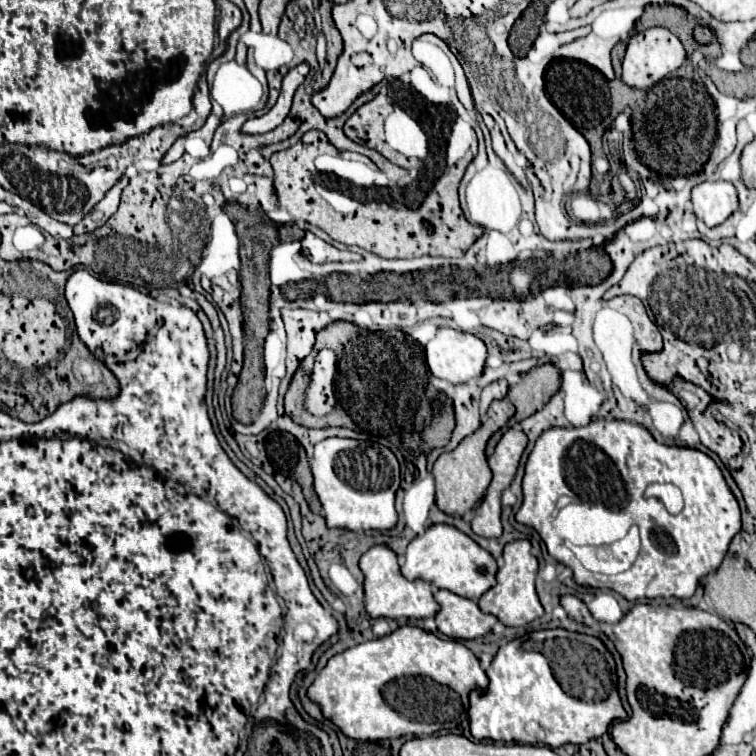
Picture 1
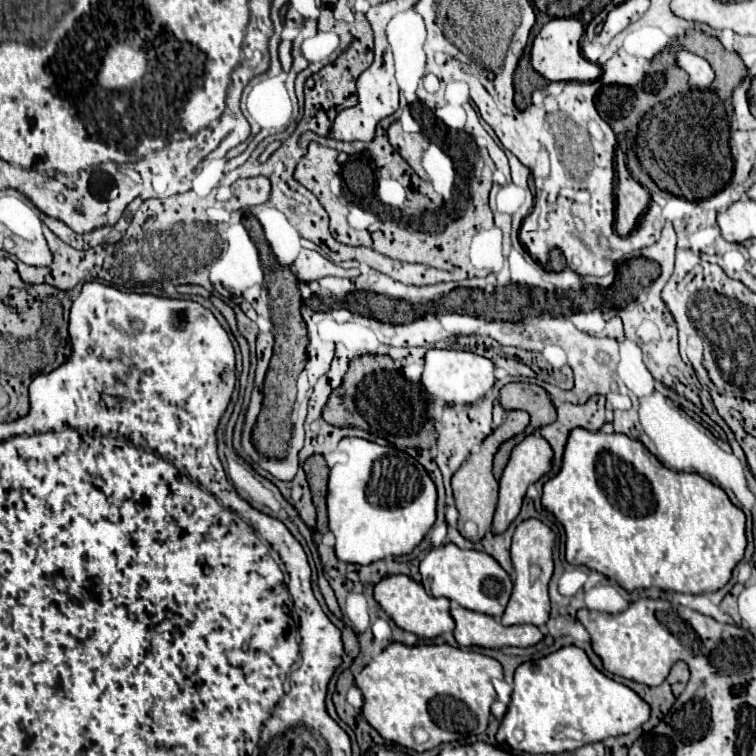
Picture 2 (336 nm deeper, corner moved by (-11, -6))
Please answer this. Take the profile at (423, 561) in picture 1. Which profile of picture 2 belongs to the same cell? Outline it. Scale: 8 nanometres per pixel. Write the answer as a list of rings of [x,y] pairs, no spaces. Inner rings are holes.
[[[452,542],[432,548],[422,558],[420,576],[422,586],[430,596],[444,596],[468,610],[488,616],[502,616],[512,592],[512,580],[508,572],[490,554],[480,550],[462,550]]]

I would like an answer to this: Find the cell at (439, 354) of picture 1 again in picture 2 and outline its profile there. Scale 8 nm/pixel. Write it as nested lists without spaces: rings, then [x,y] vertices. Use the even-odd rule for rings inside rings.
[[[428,350],[422,384],[432,398],[440,398],[450,404],[472,404],[494,386],[494,364],[488,358],[472,352]]]

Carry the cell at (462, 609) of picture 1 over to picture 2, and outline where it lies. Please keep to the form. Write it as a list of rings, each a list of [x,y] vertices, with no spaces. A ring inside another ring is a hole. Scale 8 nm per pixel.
[[[454,602],[450,614],[456,622],[454,638],[460,646],[480,646],[480,648],[532,646],[542,640],[542,632],[532,624],[502,626],[496,618],[466,610]]]

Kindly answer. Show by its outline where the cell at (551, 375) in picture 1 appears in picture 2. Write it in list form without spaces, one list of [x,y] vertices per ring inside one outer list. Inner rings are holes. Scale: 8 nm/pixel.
[[[510,382],[500,390],[500,404],[504,410],[526,410],[530,414],[530,428],[538,430],[556,420],[556,408],[550,394],[530,382]]]

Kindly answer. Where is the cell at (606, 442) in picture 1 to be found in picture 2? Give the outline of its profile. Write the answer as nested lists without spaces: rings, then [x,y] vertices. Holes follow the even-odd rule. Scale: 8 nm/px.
[[[574,428],[568,436],[568,442],[564,446],[564,456],[562,456],[562,466],[560,472],[550,478],[544,484],[544,494],[542,494],[542,508],[552,512],[556,520],[566,528],[566,560],[572,566],[586,566],[590,570],[596,570],[604,574],[608,580],[620,584],[626,592],[634,592],[640,588],[660,588],[660,590],[674,590],[674,592],[686,592],[686,594],[702,594],[702,592],[716,592],[718,588],[726,586],[730,580],[732,568],[742,560],[744,548],[746,548],[746,516],[740,508],[736,508],[726,492],[712,484],[710,480],[702,478],[700,474],[688,474],[688,472],[676,472],[666,468],[654,454],[648,452],[648,448],[634,438],[628,438],[626,434],[604,434],[604,432],[588,432],[584,428]]]

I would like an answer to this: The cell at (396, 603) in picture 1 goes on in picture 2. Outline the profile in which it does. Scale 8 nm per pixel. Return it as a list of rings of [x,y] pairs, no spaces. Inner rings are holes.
[[[392,574],[382,578],[374,586],[374,600],[382,606],[382,610],[394,620],[394,624],[402,630],[414,632],[422,638],[436,638],[442,632],[454,630],[454,618],[450,616],[450,600],[428,596],[420,582],[412,580],[406,574]]]

